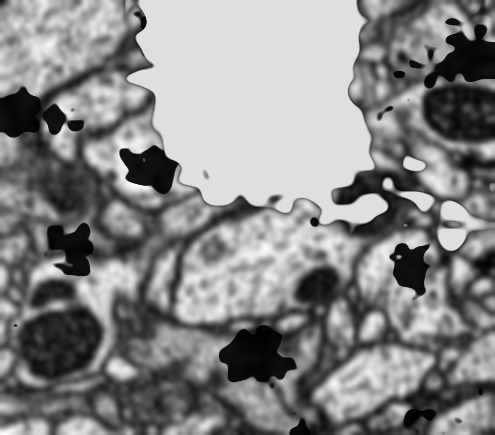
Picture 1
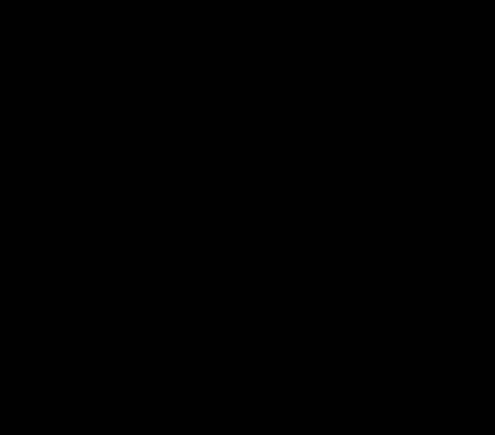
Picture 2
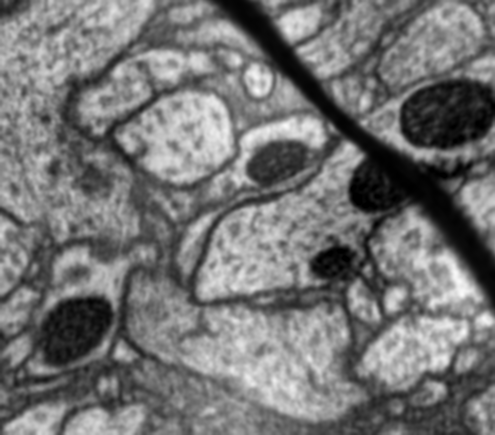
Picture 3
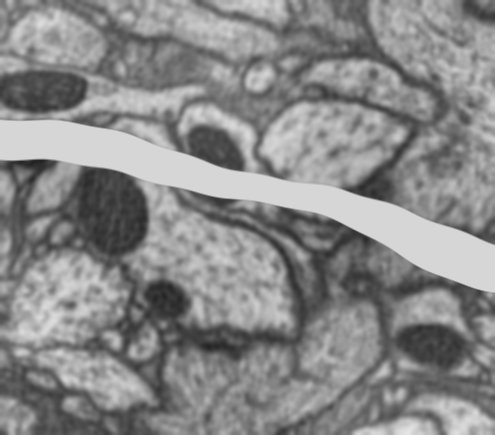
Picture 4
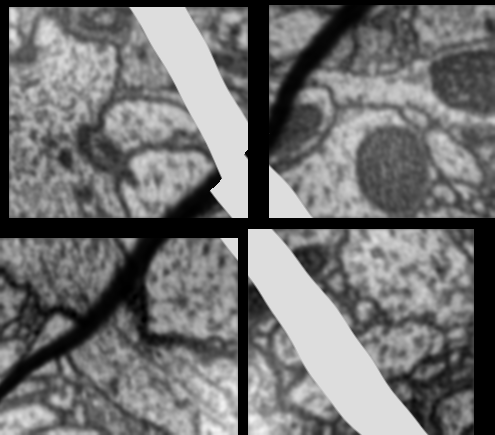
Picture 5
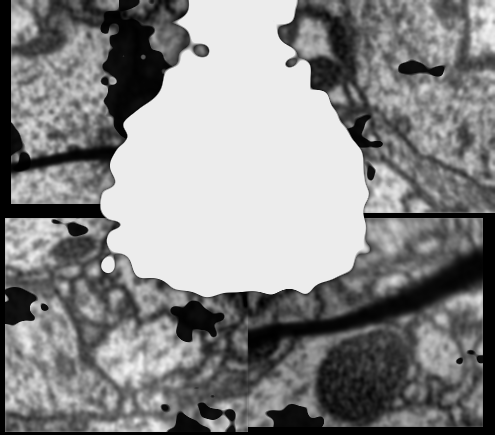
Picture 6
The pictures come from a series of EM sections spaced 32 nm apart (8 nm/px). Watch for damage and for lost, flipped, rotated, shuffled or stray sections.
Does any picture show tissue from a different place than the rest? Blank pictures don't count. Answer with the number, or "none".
none

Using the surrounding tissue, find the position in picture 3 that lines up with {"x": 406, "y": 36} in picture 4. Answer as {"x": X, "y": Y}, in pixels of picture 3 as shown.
{"x": 97, "y": 30}

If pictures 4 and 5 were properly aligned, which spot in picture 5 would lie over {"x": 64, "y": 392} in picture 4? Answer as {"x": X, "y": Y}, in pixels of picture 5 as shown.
{"x": 409, "y": 379}

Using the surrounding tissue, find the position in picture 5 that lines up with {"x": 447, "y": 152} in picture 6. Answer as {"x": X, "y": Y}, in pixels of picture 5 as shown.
{"x": 159, "y": 416}

